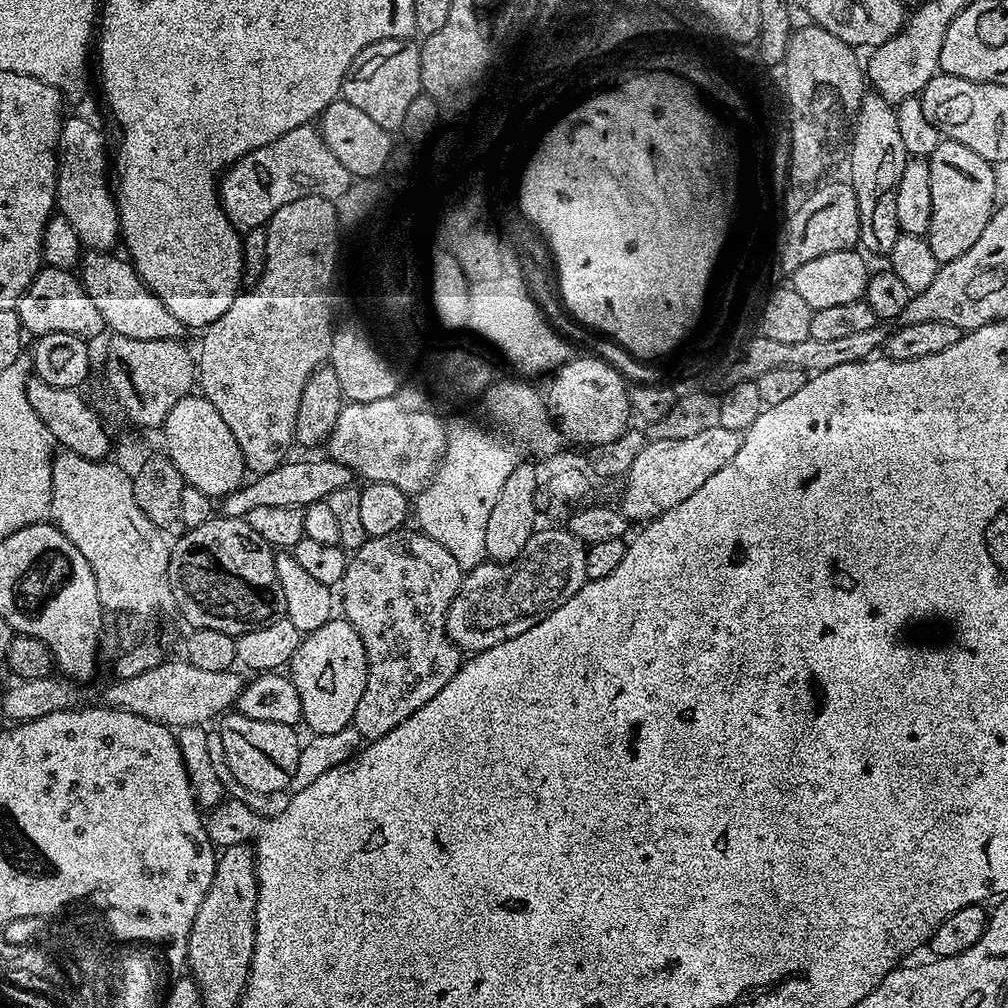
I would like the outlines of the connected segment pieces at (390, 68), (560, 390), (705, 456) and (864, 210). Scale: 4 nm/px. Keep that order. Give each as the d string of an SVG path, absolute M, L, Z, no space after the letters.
M386 38L366 45L354 58L354 62L350 62L344 80L340 84L343 99L348 100L350 106L358 106L358 110L363 110L373 122L378 122L378 126L389 130L400 129L402 118L406 114L406 106L410 106L410 102L422 90L420 87L420 49L415 43L412 45L412 42L408 38L402 40Z
M573 355L555 370L551 377L552 389L546 392L550 415L565 437L576 444L591 446L614 442L630 428L628 419L633 419L629 400L629 385L624 385L620 372L612 364L596 356Z
M721 427L706 430L694 438L649 439L623 481L624 497L618 503L618 510L629 522L647 522L666 514L666 510L674 510L678 502L686 502L694 490L706 486L707 480L714 478L738 454L743 441L741 433Z
M872 90L864 95L858 115L860 121L852 132L852 161L848 168L852 171L850 183L858 198L860 210L859 247L865 253L877 252L878 255L887 257L902 235L898 226L898 214L894 214L896 195L892 190L898 186L898 176L902 176L906 170L910 157L906 145L902 143L902 133L898 130L895 107L886 98L882 98L879 92Z

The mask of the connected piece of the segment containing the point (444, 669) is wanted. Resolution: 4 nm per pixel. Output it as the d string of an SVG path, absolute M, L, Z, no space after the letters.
M419 530L408 531L368 537L358 551L349 555L344 577L338 585L338 600L344 603L343 619L354 626L366 650L366 690L362 690L362 698L358 698L358 710L354 710L351 727L368 742L390 734L390 730L406 722L414 710L426 706L426 702L454 678L462 663L461 649L446 635L443 623L450 602L460 592L465 573L446 546Z

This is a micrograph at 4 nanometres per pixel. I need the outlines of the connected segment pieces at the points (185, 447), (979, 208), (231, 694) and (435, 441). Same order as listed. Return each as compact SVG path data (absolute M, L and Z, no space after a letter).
M189 394L178 402L166 414L162 425L164 432L163 451L178 466L178 474L182 474L185 484L194 486L194 490L202 490L202 494L213 498L222 498L234 490L238 490L240 485L245 483L246 469L244 461L241 458L241 451L238 450L238 444L234 442L234 434L230 434L230 426L222 422L222 414L214 410L214 406L203 394Z
M947 138L941 139L940 145L932 156L927 157L927 161L930 166L932 218L926 239L930 250L934 250L934 258L947 262L966 254L966 250L970 250L970 246L982 238L982 230L986 230L986 222L990 222L998 204L997 169L986 158L982 158L982 154L974 154L970 146Z
M168 658L137 677L113 679L112 685L104 692L103 703L109 708L121 708L142 718L150 718L173 730L204 726L207 720L215 721L221 714L227 713L244 689L245 673L236 671L198 670L198 666L189 664L183 658Z
M395 399L366 402L365 404L345 403L340 409L331 432L326 437L327 459L346 466L361 481L377 484L386 482L398 486L398 490L409 494L421 492L427 486L432 474L444 455L445 423L435 416L435 411L410 413L402 410Z

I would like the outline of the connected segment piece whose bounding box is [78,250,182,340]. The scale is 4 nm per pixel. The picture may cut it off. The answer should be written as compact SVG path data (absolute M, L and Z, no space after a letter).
M104 250L85 251L82 256L82 263L78 268L78 279L83 284L86 294L90 294L94 307L102 313L105 325L115 335L125 336L126 338L138 338L139 340L180 340L182 326L178 322L178 318L174 318L174 314L170 314L170 310L166 310L166 306L162 306L162 302L147 288L127 259L121 258L119 260L118 257L112 255L116 254L109 254Z

